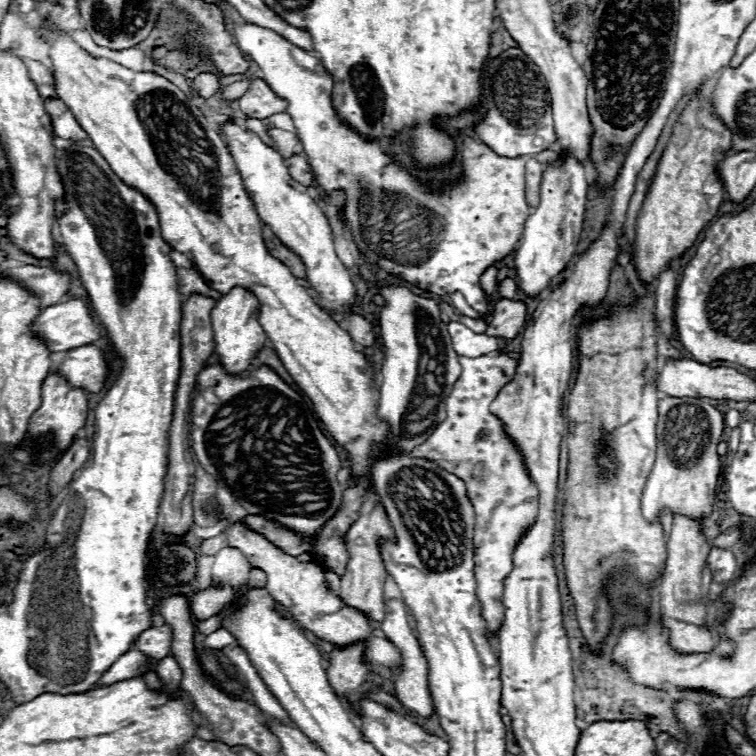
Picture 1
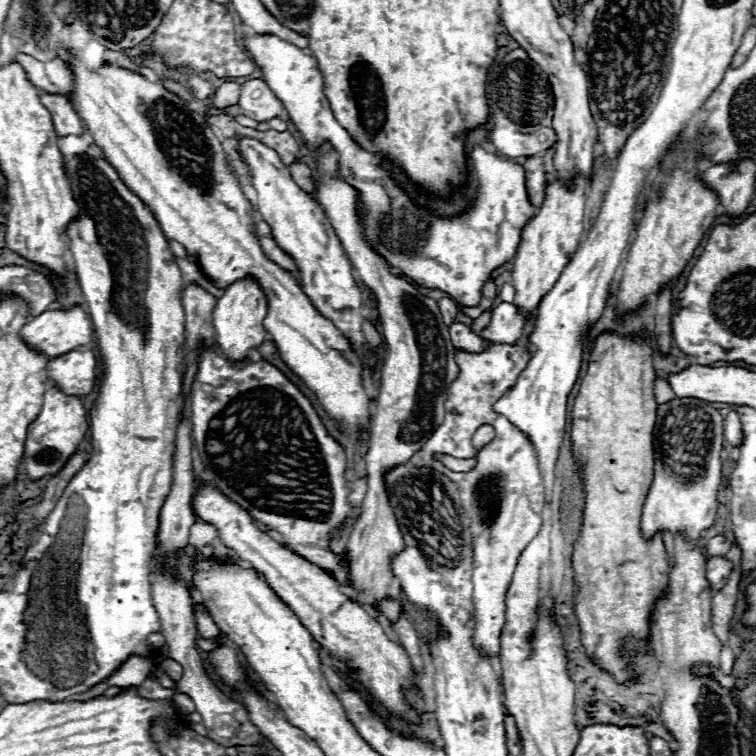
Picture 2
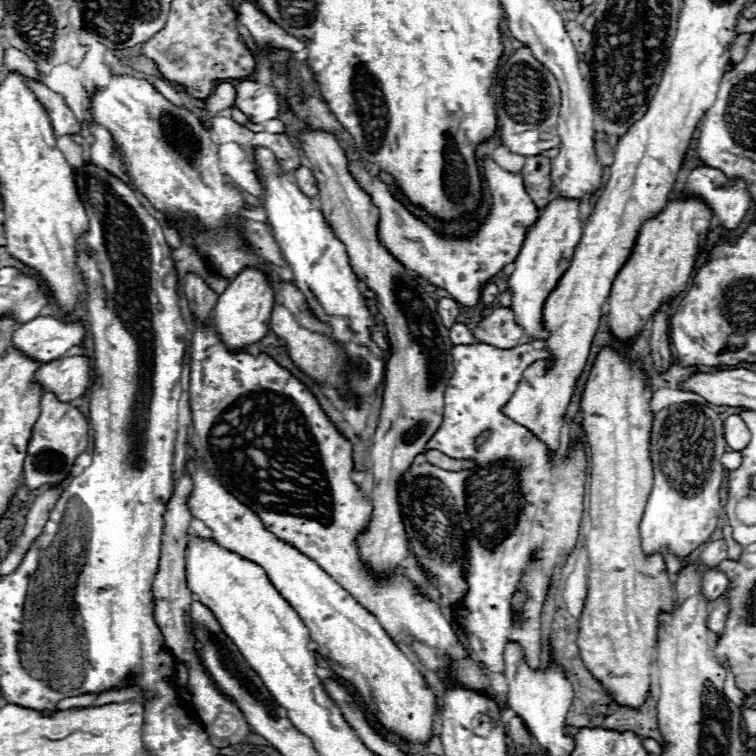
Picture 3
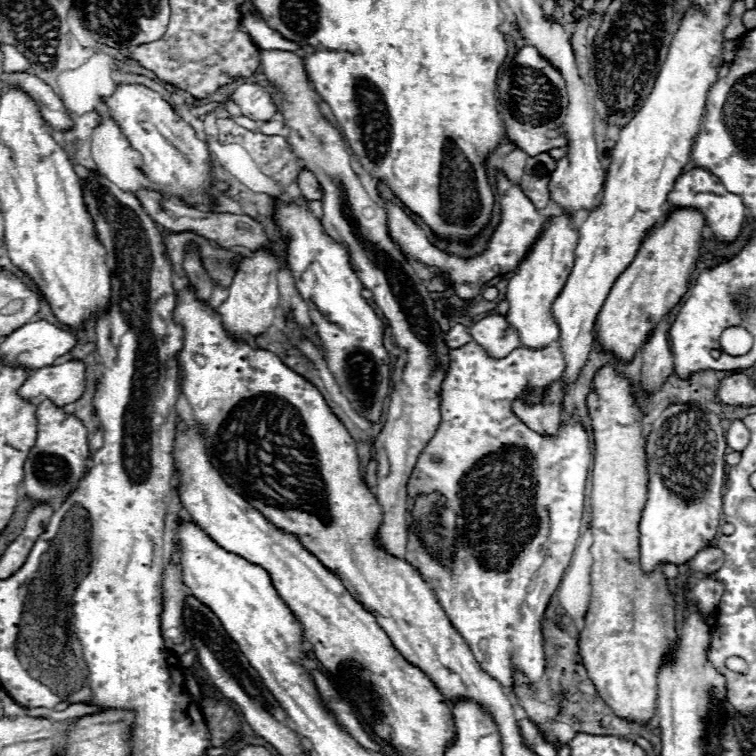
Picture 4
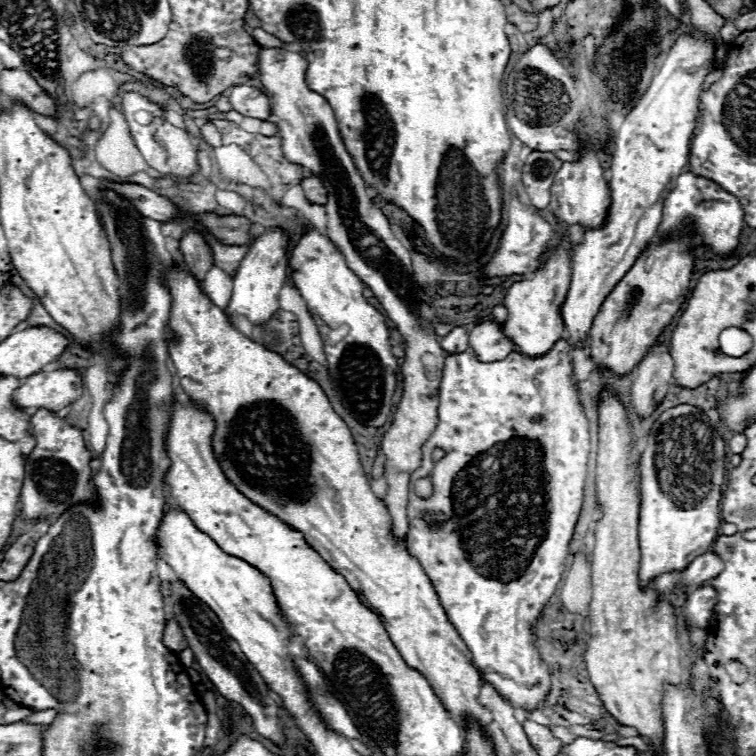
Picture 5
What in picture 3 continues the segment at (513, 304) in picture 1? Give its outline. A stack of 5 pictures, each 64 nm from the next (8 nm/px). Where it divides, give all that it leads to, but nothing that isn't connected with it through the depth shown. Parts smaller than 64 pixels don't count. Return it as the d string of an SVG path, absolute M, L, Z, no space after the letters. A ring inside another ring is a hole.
M494 308L476 328L472 330L478 342L490 344L496 348L514 348L522 342L524 330L516 324L512 308Z

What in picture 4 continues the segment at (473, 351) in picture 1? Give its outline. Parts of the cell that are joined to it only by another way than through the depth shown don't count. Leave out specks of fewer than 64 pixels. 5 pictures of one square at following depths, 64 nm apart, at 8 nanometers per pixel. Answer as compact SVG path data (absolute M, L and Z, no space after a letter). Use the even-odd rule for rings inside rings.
M456 324L446 332L446 344L450 348L460 348L468 342L472 342L472 336L470 336L470 330L464 324Z

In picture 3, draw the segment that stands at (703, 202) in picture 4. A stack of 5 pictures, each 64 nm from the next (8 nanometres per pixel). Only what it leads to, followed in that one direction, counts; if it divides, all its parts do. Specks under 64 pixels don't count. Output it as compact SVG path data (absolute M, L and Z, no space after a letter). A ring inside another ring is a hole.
M696 168L686 180L686 192L702 196L712 208L716 220L726 230L738 228L750 208L750 192L746 182L724 182L724 174L714 168Z

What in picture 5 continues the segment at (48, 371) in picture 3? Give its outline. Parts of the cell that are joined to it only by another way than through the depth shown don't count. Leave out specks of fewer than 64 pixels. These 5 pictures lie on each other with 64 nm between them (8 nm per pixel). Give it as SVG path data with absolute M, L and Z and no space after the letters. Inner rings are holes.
M62 368L52 372L32 374L22 382L20 388L14 390L14 402L26 410L62 410L64 406L78 400L84 392L84 382L80 370Z

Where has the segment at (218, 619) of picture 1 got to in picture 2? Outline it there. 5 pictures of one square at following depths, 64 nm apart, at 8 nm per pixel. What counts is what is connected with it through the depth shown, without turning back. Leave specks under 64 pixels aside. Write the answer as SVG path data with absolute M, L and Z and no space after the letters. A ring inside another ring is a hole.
M196 604L194 616L196 616L196 628L198 628L198 632L200 632L202 638L214 638L214 636L220 634L216 622L212 620L212 616L200 604Z

